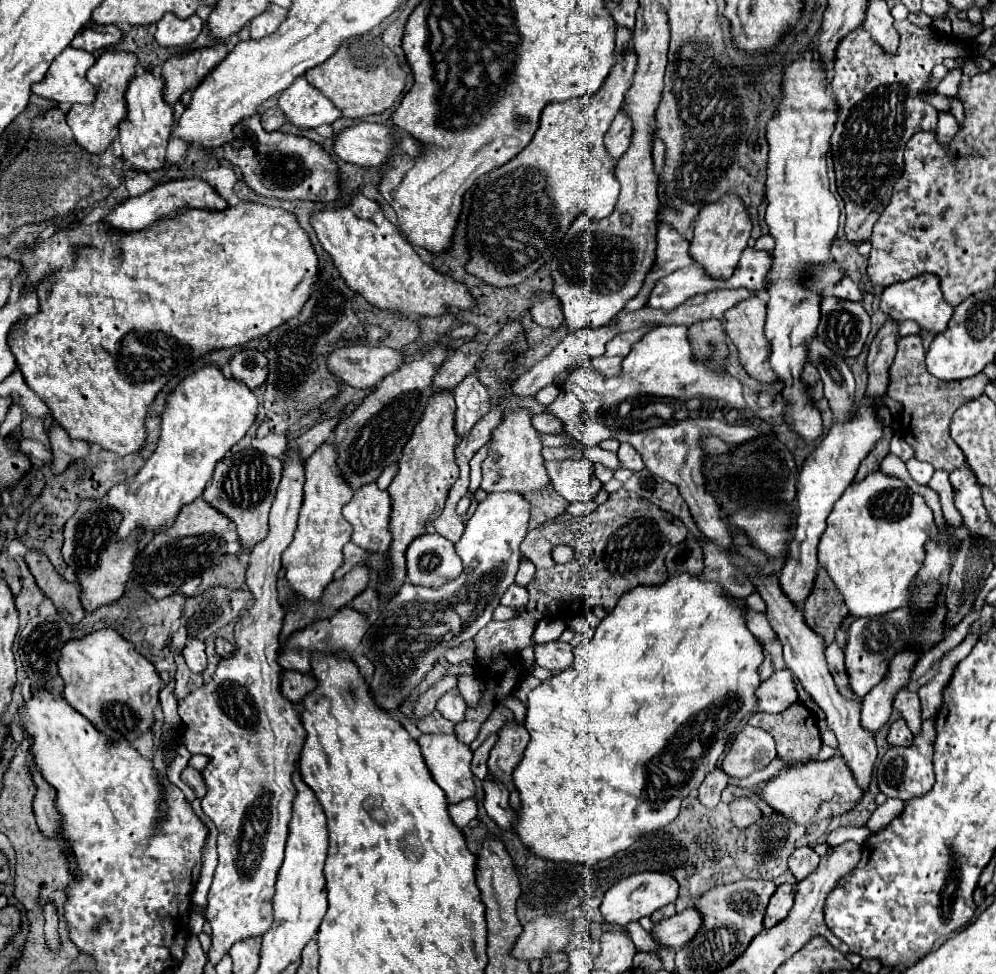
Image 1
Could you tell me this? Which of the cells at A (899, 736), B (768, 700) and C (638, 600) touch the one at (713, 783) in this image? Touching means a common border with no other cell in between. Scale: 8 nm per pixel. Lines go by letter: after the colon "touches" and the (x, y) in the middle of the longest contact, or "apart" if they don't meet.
A: apart
B: apart
C: touches (705, 777)

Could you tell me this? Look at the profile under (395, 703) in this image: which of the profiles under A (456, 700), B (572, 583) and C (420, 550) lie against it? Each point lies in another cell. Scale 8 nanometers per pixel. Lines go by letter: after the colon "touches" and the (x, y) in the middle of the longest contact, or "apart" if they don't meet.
A: apart
B: touches (522, 542)
C: touches (444, 580)

